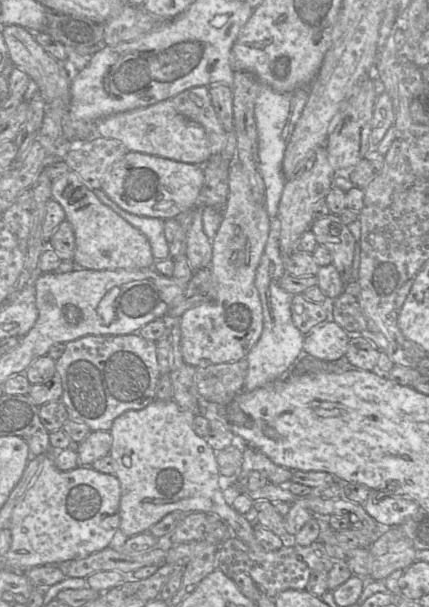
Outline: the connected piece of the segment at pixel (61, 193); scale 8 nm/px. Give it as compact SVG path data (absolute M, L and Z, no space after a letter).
M68 171L52 181L52 198L64 209L66 220L75 233L73 262L79 268L92 270L139 270L153 268L155 259L146 236L103 204L73 172Z

